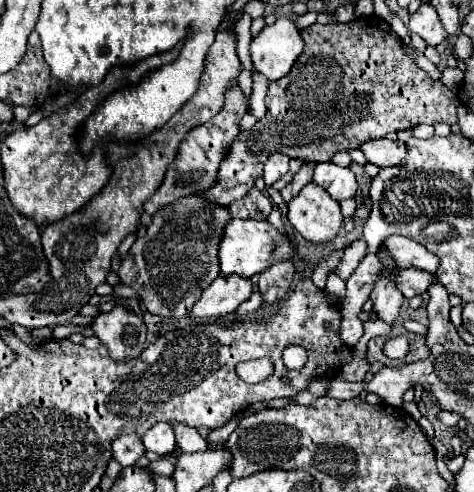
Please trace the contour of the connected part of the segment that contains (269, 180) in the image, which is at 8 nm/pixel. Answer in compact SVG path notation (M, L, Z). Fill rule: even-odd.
M272 154L264 166L264 182L266 186L272 186L276 180L280 180L288 172L288 156L284 154Z

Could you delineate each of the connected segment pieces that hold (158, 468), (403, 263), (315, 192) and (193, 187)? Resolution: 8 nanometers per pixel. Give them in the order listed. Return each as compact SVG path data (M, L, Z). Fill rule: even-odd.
M162 458L162 460L158 460L158 462L150 462L148 468L152 468L154 474L170 476L170 474L172 474L172 468L174 468L174 460L172 460L172 458Z
M390 236L384 244L382 244L382 250L388 252L396 266L400 268L420 268L420 270L426 270L430 274L436 272L438 268L438 258L428 252L422 244L410 240L410 238L404 238L404 236Z
M308 184L288 204L288 220L308 242L320 244L336 238L342 226L342 210L318 184Z
M232 88L232 92L228 94L228 100L224 102L222 112L216 114L216 116L214 116L212 120L208 120L206 124L196 126L196 128L184 138L184 144L180 146L176 160L170 164L170 168L168 168L168 172L166 172L166 178L164 178L160 190L144 204L144 210L146 210L148 214L158 212L158 208L170 204L172 200L176 200L176 198L180 198L180 196L198 194L200 190L210 188L210 186L216 182L216 172L218 172L220 160L226 156L226 148L232 144L234 136L240 132L238 124L240 124L240 118L244 116L244 112L246 112L246 100L244 100L240 88Z

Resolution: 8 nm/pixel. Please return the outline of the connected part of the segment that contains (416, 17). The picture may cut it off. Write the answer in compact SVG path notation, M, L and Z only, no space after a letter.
M422 4L408 22L408 30L422 36L430 46L438 46L448 38L448 32L442 28L440 18L432 4Z

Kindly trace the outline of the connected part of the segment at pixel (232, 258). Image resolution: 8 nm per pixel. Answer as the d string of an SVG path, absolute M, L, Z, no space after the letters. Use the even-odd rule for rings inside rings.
M238 218L228 220L220 246L218 246L220 274L224 274L224 276L238 274L244 278L252 278L252 276L260 274L264 268L276 264L276 260L284 260L284 258L292 258L290 238L284 234L284 230L274 228L266 220L262 220L262 222L238 220Z

